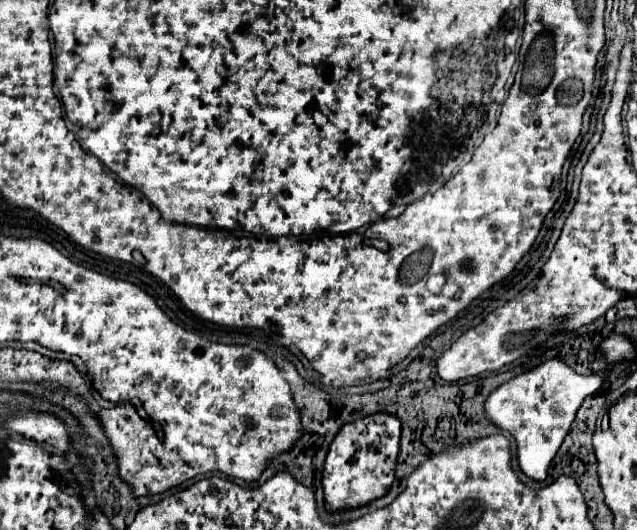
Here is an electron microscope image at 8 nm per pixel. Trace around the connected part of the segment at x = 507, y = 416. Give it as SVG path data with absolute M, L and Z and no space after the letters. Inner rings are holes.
M548 360L530 372L524 372L498 386L486 400L486 416L490 422L508 430L518 442L518 464L532 480L544 480L552 458L556 456L564 436L574 422L576 410L586 396L602 386L602 376L580 376L560 360Z

